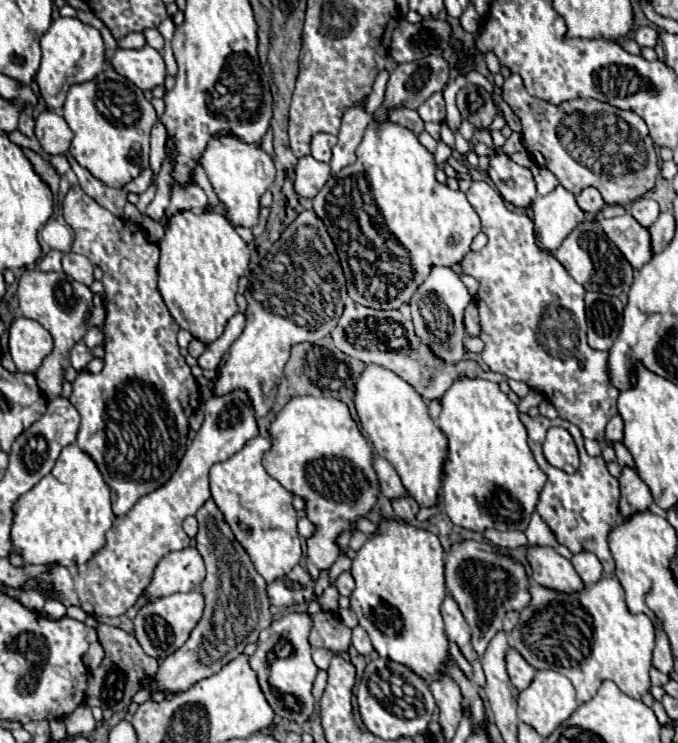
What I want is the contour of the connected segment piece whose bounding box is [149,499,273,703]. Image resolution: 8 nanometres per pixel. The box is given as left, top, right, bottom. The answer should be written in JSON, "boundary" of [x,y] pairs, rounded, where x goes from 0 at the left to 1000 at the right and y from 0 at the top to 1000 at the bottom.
{"boundary":[[[308,672],[288,696],[294,701],[294,717],[288,728],[305,766],[305,777],[296,785],[296,795],[302,801],[302,825],[282,849],[276,865],[235,892],[235,903],[220,919],[220,935],[232,946],[243,941],[243,933],[270,933],[291,917],[326,903],[353,882],[350,865],[361,863],[358,868],[364,868],[379,863],[382,852],[397,844],[403,833],[397,822],[397,806],[391,801],[391,779],[376,769],[364,742],[344,723],[317,674]]]}

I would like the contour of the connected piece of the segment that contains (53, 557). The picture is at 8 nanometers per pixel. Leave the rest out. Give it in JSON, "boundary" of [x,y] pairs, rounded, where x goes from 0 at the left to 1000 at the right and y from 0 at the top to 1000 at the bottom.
{"boundary":[[[108,596],[90,607],[75,637],[25,674],[25,699],[19,699],[16,720],[37,758],[108,760],[131,755],[155,734],[155,717],[164,707],[164,658],[143,623]]]}

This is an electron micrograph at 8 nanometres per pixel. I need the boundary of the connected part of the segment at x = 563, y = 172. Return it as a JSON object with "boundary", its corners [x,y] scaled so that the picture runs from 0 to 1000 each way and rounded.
{"boundary":[[[754,98],[745,104],[742,112],[742,136],[757,147],[757,152],[768,163],[768,182],[771,182],[771,195],[786,211],[786,217],[798,225],[807,225],[822,244],[854,262],[863,252],[875,249],[886,257],[889,268],[895,276],[925,276],[934,273],[940,265],[954,260],[972,236],[972,222],[969,222],[969,198],[963,198],[963,190],[957,187],[954,168],[951,163],[934,152],[934,149],[916,149],[910,144],[901,144],[898,139],[886,139],[878,133],[842,133],[824,141],[813,141],[801,133],[783,131],[771,114],[771,106],[763,98]]]}

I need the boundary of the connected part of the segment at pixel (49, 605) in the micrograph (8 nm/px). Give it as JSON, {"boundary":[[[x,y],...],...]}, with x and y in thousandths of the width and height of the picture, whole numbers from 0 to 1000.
{"boundary":[[[72,806],[72,809],[66,812],[66,817],[63,817],[63,825],[80,834],[94,830],[97,828],[97,822],[97,817],[93,817],[93,814],[90,814],[90,812],[84,812],[84,809],[78,809],[78,806]]]}

